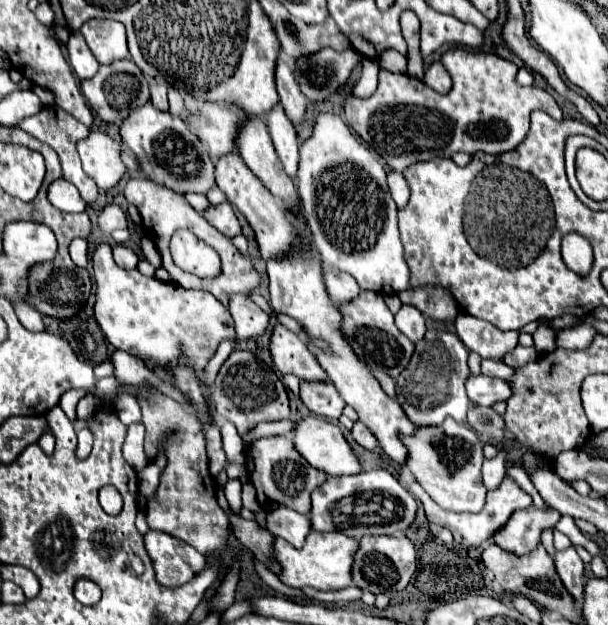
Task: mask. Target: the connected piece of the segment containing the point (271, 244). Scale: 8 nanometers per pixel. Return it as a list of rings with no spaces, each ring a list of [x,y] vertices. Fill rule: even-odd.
[[[236,152],[220,156],[220,160],[216,162],[216,184],[226,194],[228,202],[236,210],[240,210],[248,220],[248,224],[252,226],[264,260],[282,256],[296,244],[296,228],[286,218],[282,204],[272,196],[272,192],[268,192],[268,188],[264,188],[264,184],[252,174],[252,170],[244,164],[244,160]]]

